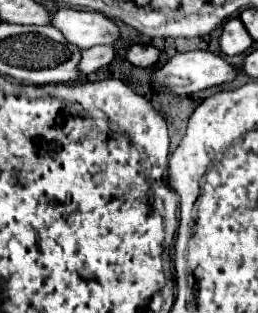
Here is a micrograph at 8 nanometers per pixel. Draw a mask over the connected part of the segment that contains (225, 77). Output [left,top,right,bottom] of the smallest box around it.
[153,50,239,94]

